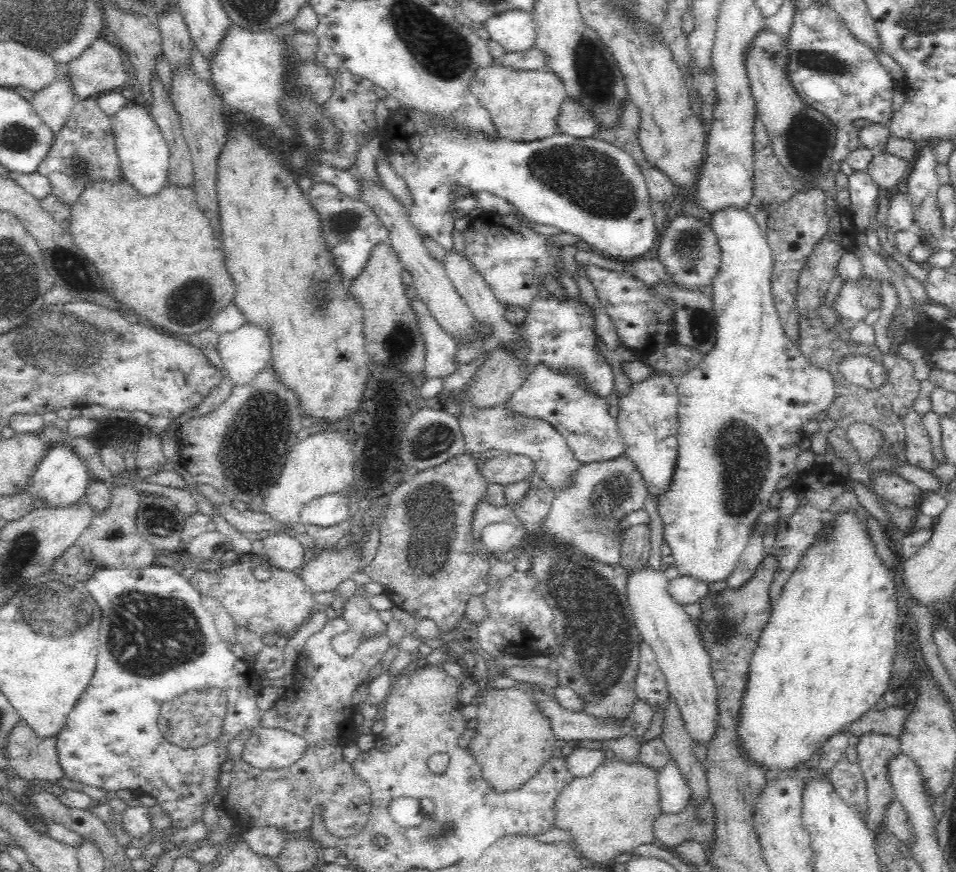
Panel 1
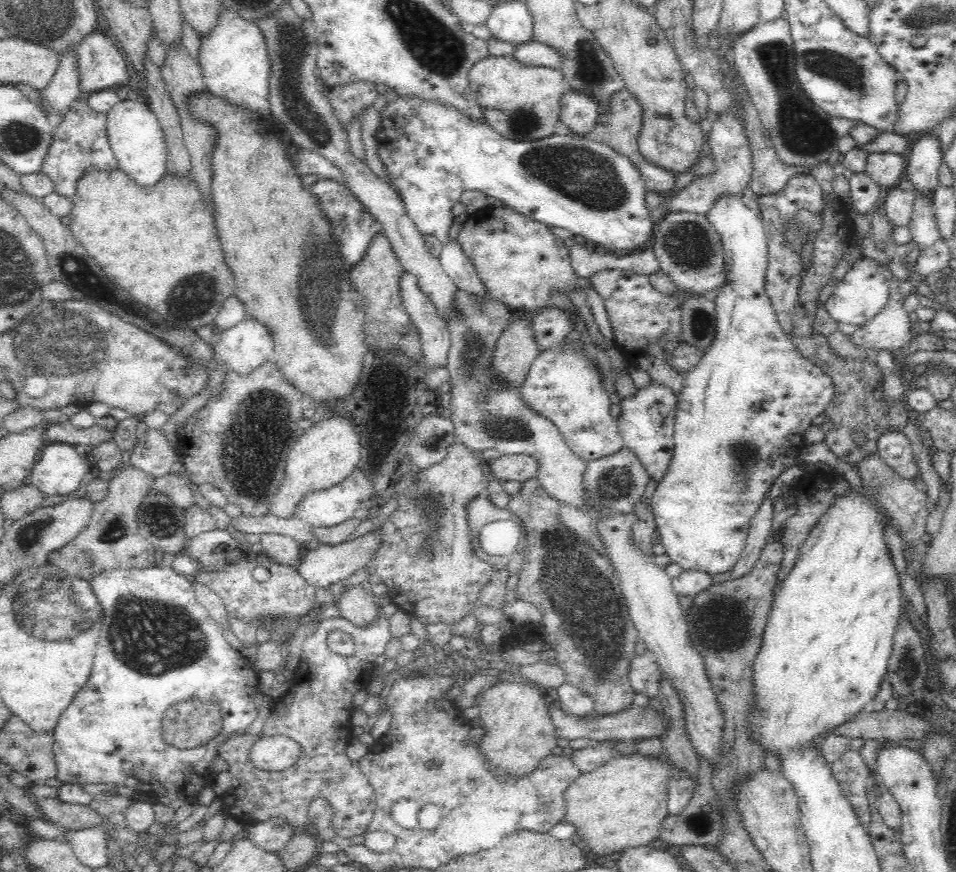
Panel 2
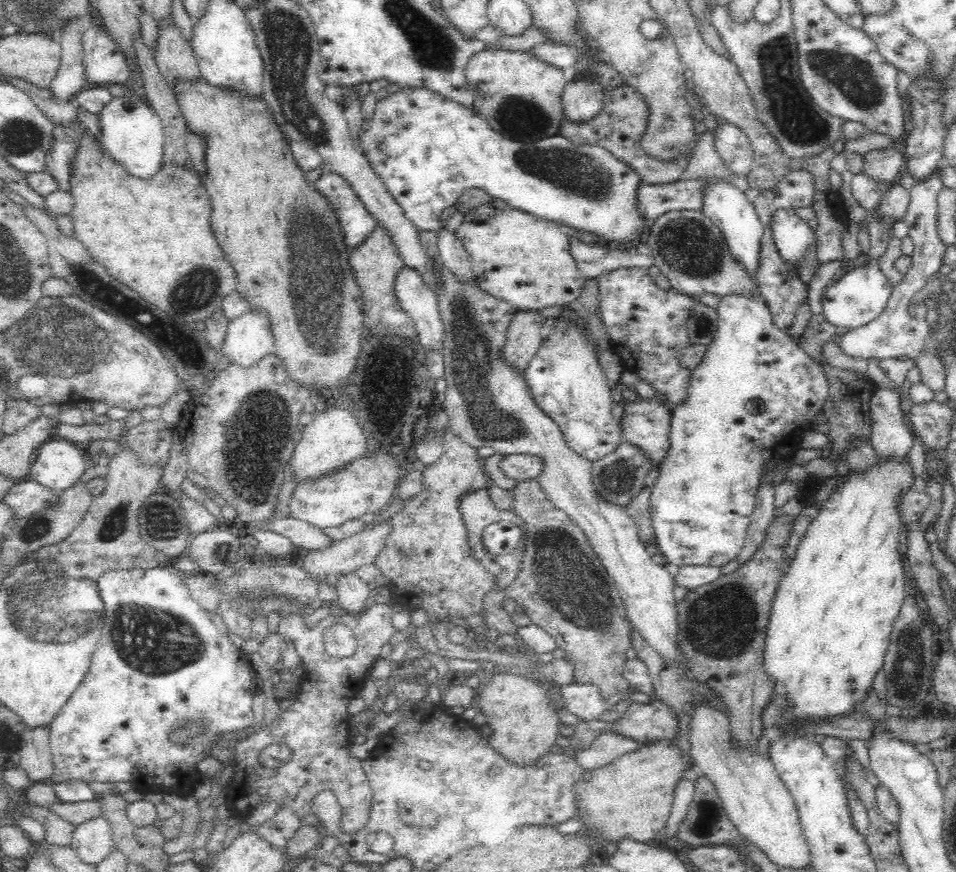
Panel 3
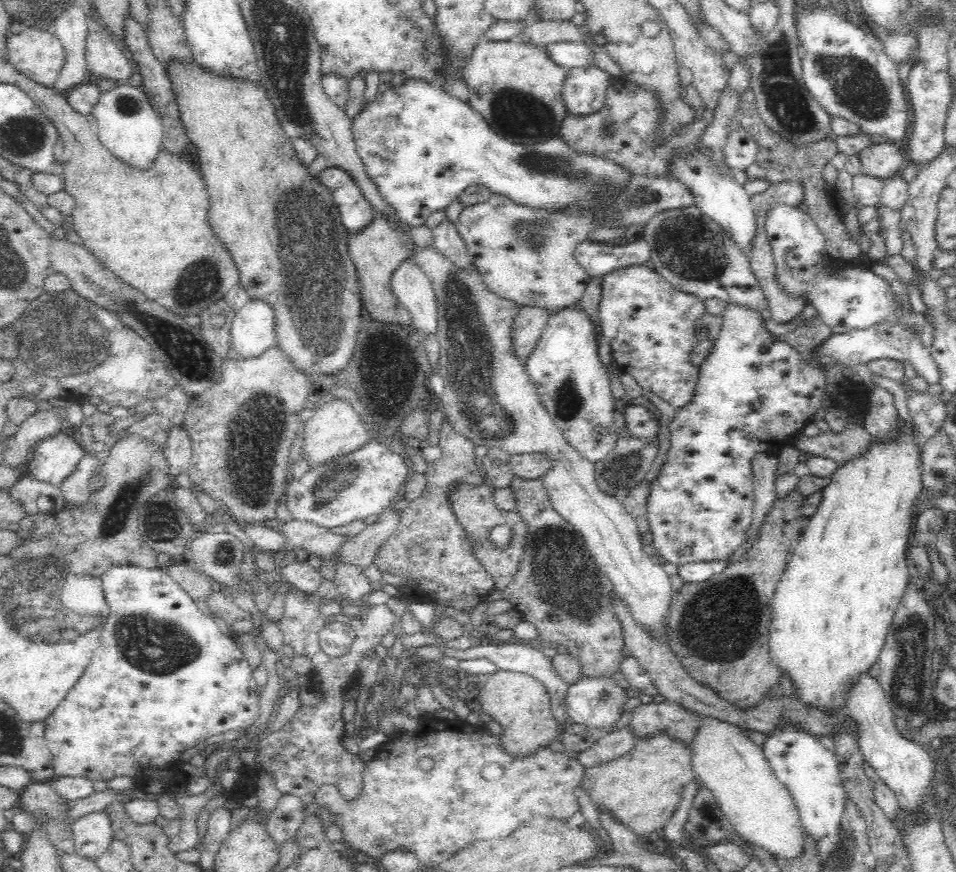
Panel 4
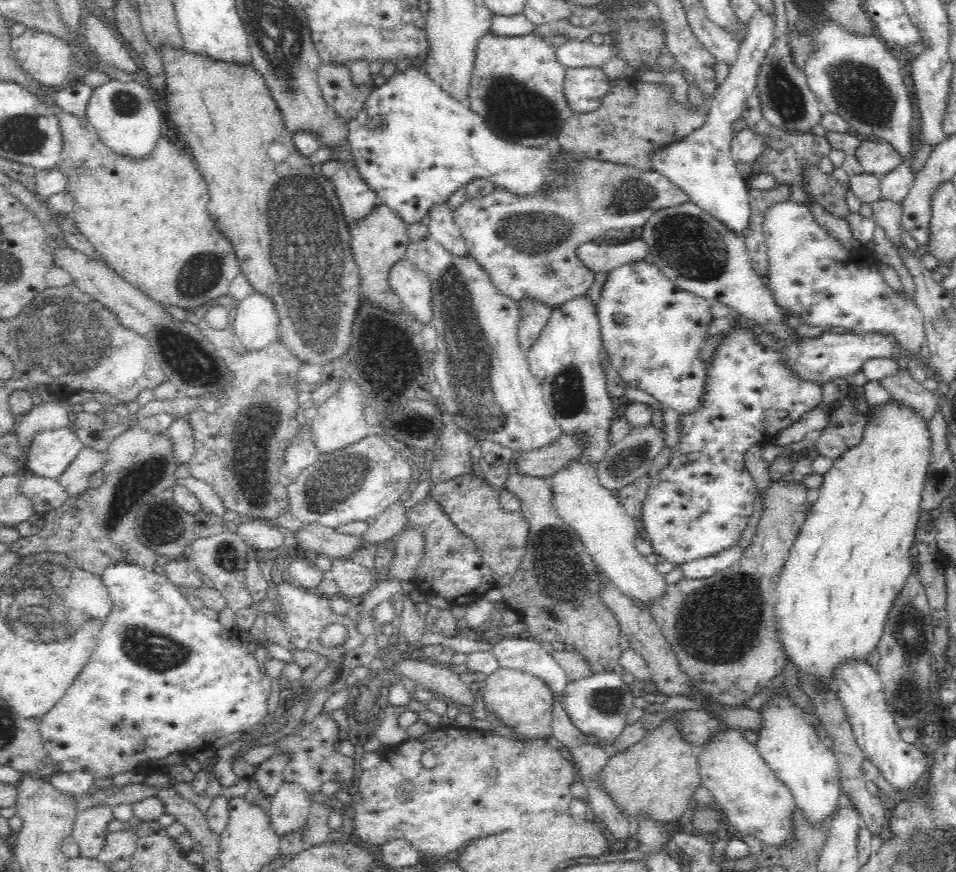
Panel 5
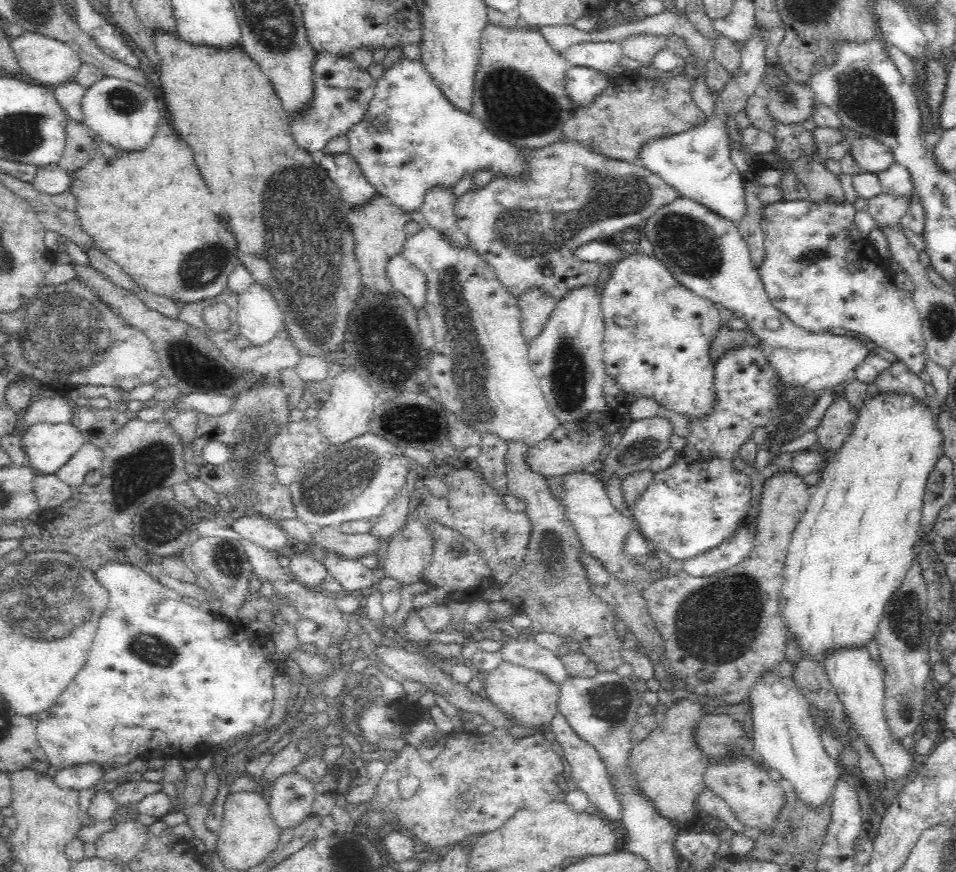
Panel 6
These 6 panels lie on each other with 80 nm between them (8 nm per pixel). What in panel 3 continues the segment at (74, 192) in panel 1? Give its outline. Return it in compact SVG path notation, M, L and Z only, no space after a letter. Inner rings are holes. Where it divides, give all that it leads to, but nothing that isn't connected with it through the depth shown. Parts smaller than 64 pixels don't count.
M75 105L75 109L76 112L73 116L74 120L70 120L69 123L58 123L54 126L53 140L50 144L51 147L48 149L46 164L44 164L44 171L56 180L58 191L62 191L64 193L71 193L71 180L74 178L75 163L78 160L82 140L91 136L98 152L102 153L104 157L107 156L104 143L102 143L100 113L90 112L86 110L86 108L82 107L82 105Z

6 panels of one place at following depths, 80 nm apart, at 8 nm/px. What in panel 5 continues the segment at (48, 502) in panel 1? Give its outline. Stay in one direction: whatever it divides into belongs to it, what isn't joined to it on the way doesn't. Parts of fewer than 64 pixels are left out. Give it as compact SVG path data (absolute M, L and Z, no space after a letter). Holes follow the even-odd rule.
M69 428L40 433L28 448L22 467L32 475L57 480L84 446Z

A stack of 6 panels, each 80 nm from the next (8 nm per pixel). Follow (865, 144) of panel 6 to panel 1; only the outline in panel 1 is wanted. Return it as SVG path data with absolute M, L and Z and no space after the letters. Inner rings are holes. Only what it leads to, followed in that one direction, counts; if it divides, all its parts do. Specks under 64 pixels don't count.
M875 152L874 159L867 167L867 172L878 189L889 189L904 182L910 169L910 164L894 154Z

